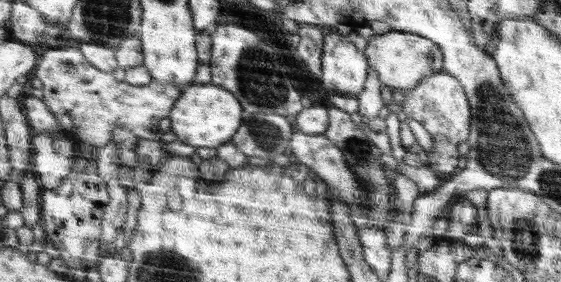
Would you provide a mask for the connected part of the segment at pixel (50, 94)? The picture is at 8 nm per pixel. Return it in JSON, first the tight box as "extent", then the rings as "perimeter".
{"extent":[33,47,183,149],"perimeter":[[[49,47],[43,52],[33,75],[42,82],[42,100],[58,119],[58,130],[96,149],[112,141],[112,131],[116,127],[128,129],[149,141],[161,140],[159,121],[168,117],[171,108],[183,94],[181,86],[153,79],[151,83],[140,86],[117,81],[112,72],[93,67],[75,47]]]}

